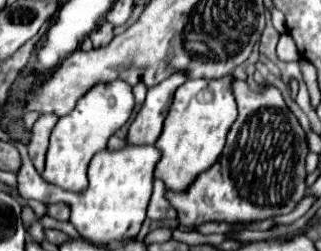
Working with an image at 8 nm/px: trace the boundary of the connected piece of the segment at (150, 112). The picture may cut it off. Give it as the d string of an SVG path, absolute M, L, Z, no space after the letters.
M173 73L163 83L147 89L145 103L137 111L133 123L129 125L129 131L127 131L129 145L153 145L157 141L157 137L161 135L161 129L163 129L165 115L171 107L173 93L185 81L187 81L187 77L183 73Z

